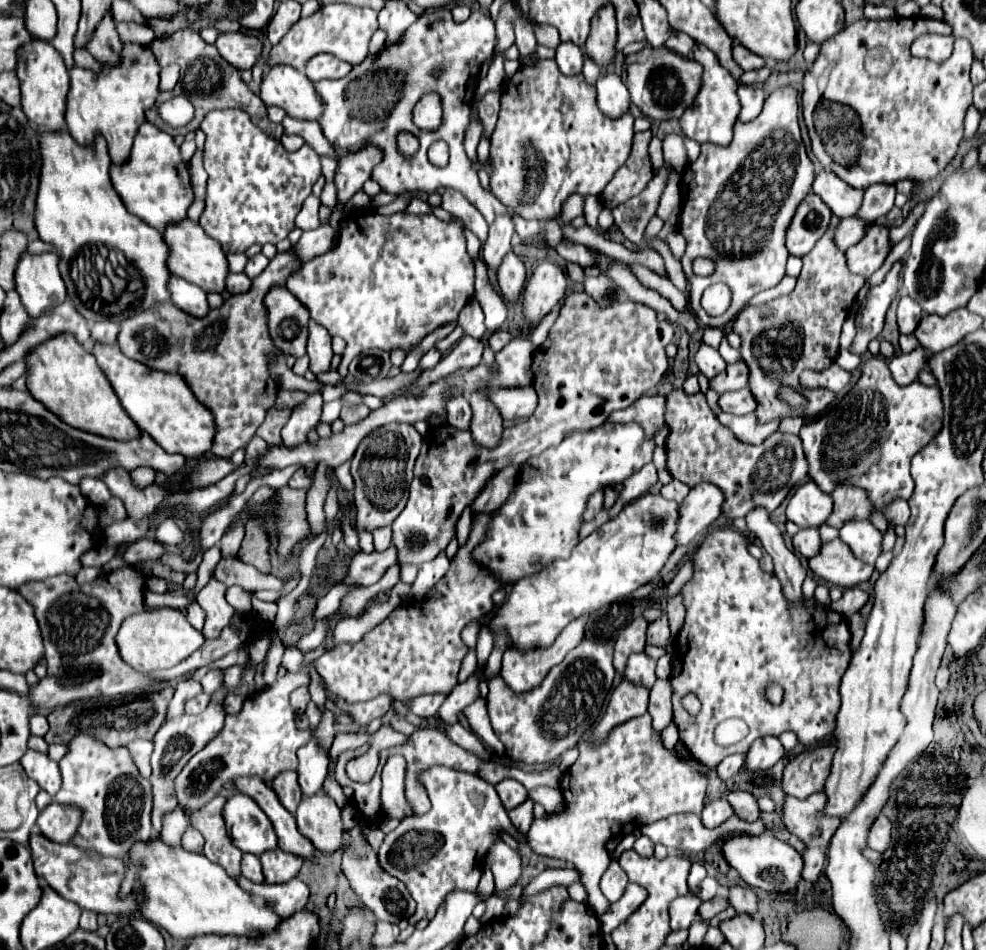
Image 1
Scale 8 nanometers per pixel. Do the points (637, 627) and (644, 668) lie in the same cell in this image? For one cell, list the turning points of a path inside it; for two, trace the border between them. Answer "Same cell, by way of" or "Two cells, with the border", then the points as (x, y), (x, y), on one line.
Two cells, with the border (623, 677), (626, 671), (628, 658), (631, 655), (633, 655), (633, 653), (645, 651)

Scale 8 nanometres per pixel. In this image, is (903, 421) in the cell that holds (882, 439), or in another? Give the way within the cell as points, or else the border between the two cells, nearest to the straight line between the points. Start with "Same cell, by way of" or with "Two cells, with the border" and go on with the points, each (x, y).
Same cell, by way of (900, 414)

